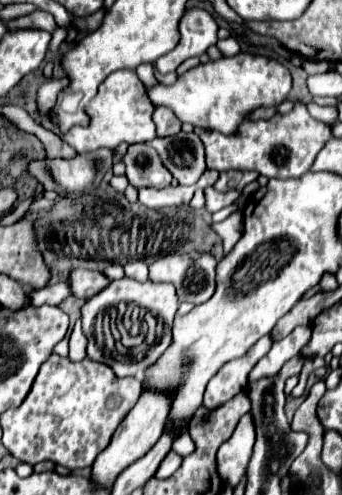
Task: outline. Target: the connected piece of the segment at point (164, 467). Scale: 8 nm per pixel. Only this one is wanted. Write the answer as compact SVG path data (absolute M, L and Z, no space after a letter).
M171 450L167 455L165 455L165 459L163 459L163 463L159 465L159 469L157 469L157 473L155 473L155 477L159 477L159 479L167 479L167 477L171 477L177 469L179 469L179 465L181 465L183 457L178 455L175 451Z

